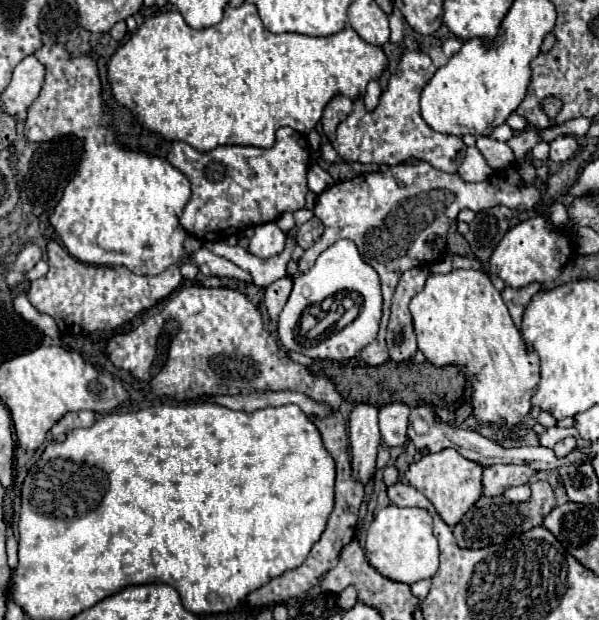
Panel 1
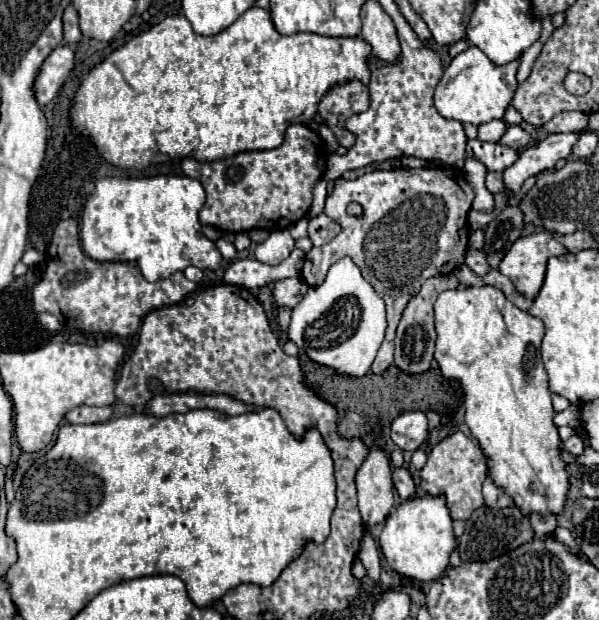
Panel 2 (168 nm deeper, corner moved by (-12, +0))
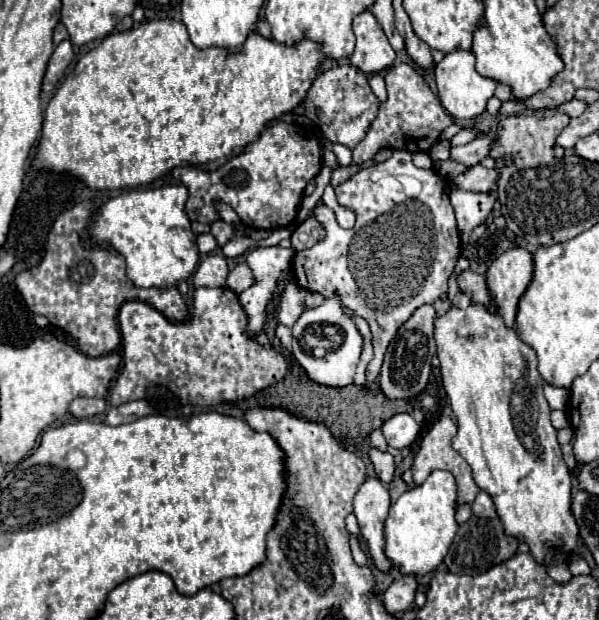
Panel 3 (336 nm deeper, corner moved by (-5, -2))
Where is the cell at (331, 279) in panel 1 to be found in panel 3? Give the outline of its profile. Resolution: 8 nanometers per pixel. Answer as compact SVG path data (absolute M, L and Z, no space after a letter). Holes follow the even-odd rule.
M339 293L325 297L321 305L307 307L293 325L293 357L307 371L307 375L319 385L345 387L353 383L355 367L363 351L363 335L359 333L355 321L343 311L343 301Z

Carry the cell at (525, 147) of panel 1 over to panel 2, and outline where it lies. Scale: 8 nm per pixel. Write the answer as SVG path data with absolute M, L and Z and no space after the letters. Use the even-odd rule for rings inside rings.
M506 125L504 135L498 141L500 145L512 147L512 149L524 149L530 143L530 135L522 129L522 127L514 127L514 125Z

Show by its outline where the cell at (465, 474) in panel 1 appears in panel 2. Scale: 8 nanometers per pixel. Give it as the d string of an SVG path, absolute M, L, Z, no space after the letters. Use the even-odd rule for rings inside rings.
M462 431L444 437L428 453L428 461L420 471L420 487L430 495L446 495L446 505L452 519L466 521L478 507L484 505L482 483L486 479L486 463L478 445L474 445Z

